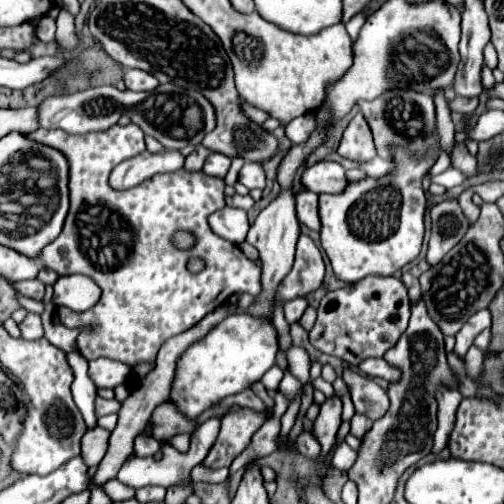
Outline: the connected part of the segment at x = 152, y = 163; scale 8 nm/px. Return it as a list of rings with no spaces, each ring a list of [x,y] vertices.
[[[146,150],[126,162],[120,162],[110,174],[110,186],[114,190],[128,190],[152,178],[154,174],[176,172],[182,166],[184,166],[184,156],[180,152],[166,150],[162,154],[152,154]]]

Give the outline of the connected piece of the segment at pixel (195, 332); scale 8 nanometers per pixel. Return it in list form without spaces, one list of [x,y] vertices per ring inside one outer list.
[[[222,306],[222,308],[210,312],[204,320],[200,320],[200,322],[198,322],[196,326],[192,326],[190,330],[186,330],[186,332],[182,332],[182,334],[178,334],[178,336],[172,336],[170,340],[166,340],[166,342],[162,344],[162,348],[160,348],[160,352],[158,352],[158,358],[156,358],[156,368],[154,368],[146,378],[142,378],[140,382],[136,382],[134,388],[132,388],[132,392],[130,392],[130,396],[122,402],[122,412],[118,412],[118,426],[116,426],[116,430],[110,434],[108,452],[106,452],[104,460],[100,462],[96,474],[94,474],[92,480],[90,480],[92,486],[100,486],[100,484],[104,484],[104,482],[116,478],[118,470],[122,468],[122,464],[134,454],[134,438],[146,428],[152,410],[154,410],[158,404],[162,404],[162,402],[168,400],[170,382],[174,380],[174,368],[176,368],[178,356],[182,356],[182,352],[184,352],[192,342],[198,342],[198,338],[206,336],[206,332],[210,332],[210,328],[214,328],[214,326],[216,326],[220,320],[224,320],[226,316],[228,316],[228,314],[226,314],[226,310],[224,310],[224,306]]]

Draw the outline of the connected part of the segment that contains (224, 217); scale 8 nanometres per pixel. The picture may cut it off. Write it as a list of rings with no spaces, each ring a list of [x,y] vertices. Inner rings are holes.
[[[230,206],[210,214],[208,224],[210,224],[214,234],[230,240],[232,244],[244,242],[246,234],[248,234],[248,228],[250,228],[246,212],[240,210],[240,208],[230,208]]]

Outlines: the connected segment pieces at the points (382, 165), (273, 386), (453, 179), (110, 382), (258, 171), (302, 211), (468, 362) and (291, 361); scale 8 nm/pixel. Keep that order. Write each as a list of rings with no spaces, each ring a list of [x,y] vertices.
[[[376,156],[374,160],[370,160],[370,162],[362,162],[360,164],[360,170],[362,172],[366,172],[368,176],[384,176],[386,172],[390,172],[392,170],[392,162],[390,160],[382,160],[380,156]]]
[[[272,366],[264,376],[262,376],[262,384],[267,390],[278,390],[280,380],[282,380],[284,372],[278,366]]]
[[[448,168],[446,172],[442,172],[442,174],[438,174],[438,176],[432,178],[432,182],[440,182],[440,184],[446,186],[446,188],[460,186],[464,180],[468,180],[468,176],[462,174],[460,170],[456,170],[456,168]]]
[[[98,358],[90,362],[90,378],[98,388],[116,388],[118,384],[126,384],[130,378],[130,366],[110,360]]]
[[[246,162],[246,164],[242,166],[242,170],[240,170],[238,182],[242,182],[248,190],[254,190],[254,188],[264,190],[264,186],[266,186],[266,174],[264,174],[264,170],[262,170],[260,164],[250,164],[250,162]]]
[[[302,190],[296,196],[296,216],[302,224],[306,224],[310,230],[320,230],[320,218],[318,218],[318,194],[310,190]]]
[[[474,346],[469,349],[468,355],[465,356],[465,370],[470,378],[480,380],[480,377],[484,372],[483,361],[483,351]]]
[[[290,346],[286,352],[286,358],[288,358],[288,366],[290,366],[292,374],[300,382],[306,382],[308,380],[308,366],[310,366],[310,358],[308,358],[306,350],[302,350],[298,346]]]

